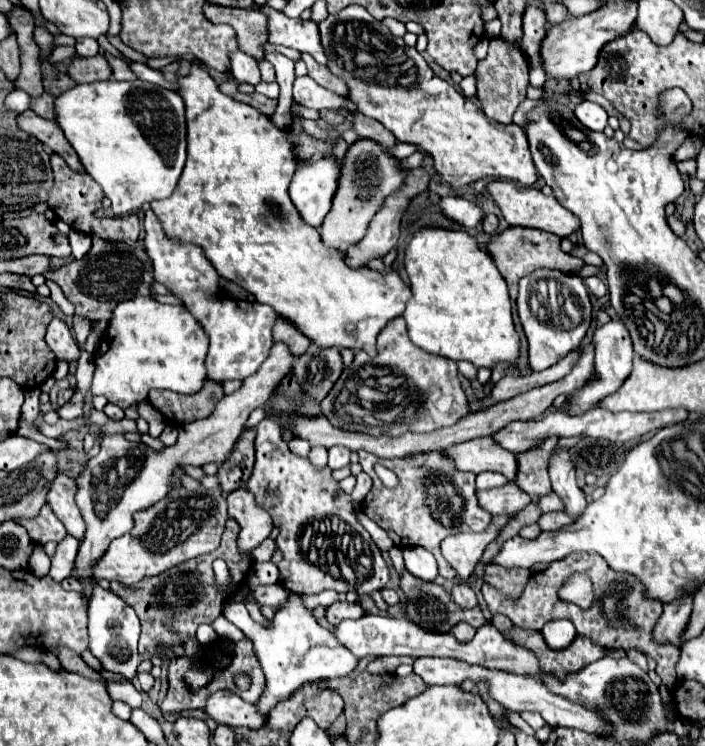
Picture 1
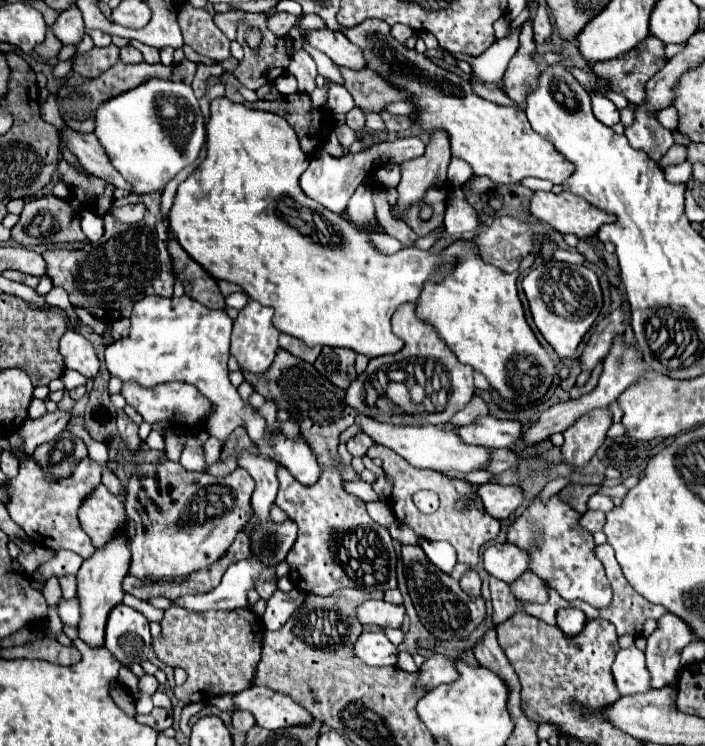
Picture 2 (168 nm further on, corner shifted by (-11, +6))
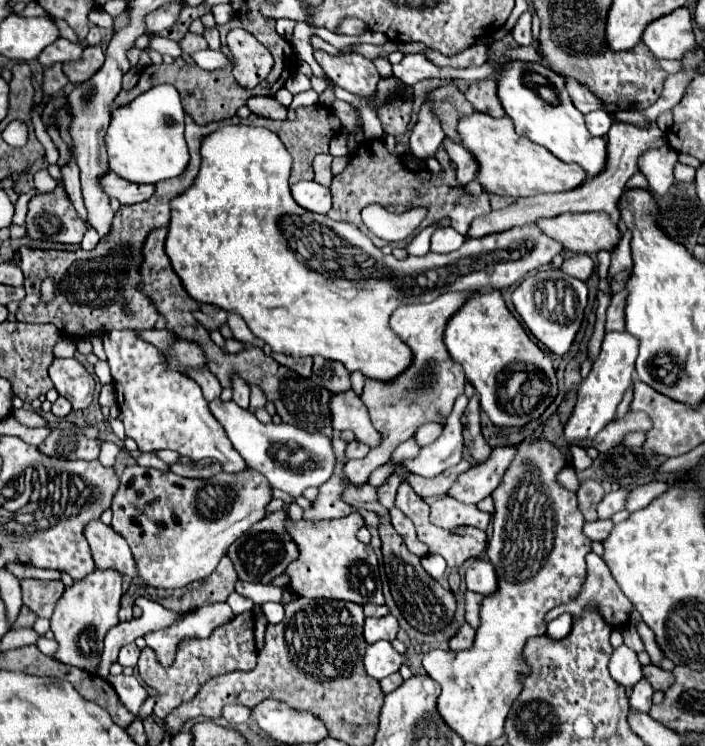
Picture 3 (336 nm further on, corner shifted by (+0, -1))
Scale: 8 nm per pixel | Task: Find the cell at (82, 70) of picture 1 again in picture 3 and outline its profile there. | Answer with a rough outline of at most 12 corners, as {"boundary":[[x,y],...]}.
{"boundary":[[100,45],[86,47],[78,61],[64,63],[70,83],[84,83],[102,67]]}

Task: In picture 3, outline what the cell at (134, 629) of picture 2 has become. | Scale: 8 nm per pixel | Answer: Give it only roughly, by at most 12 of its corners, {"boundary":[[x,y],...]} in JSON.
{"boundary":[[136,643],[124,645],[118,655],[122,667],[136,667],[140,649]]}

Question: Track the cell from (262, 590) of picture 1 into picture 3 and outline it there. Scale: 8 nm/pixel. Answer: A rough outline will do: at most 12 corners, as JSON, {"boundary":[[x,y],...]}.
{"boundary":[[238,581],[234,587],[256,605],[282,601],[282,587]]}

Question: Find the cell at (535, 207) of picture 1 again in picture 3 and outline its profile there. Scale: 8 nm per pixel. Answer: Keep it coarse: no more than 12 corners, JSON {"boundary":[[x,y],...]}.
{"boundary":[[604,213],[538,219],[572,253],[612,251],[618,227]]}

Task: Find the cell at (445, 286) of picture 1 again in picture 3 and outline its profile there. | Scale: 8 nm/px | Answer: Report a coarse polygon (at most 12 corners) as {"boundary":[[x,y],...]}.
{"boundary":[[498,289],[472,291],[444,345],[500,427],[540,419],[552,359]]}

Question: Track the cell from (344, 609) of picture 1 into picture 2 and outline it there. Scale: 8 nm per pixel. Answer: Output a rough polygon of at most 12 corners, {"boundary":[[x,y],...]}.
{"boundary":[[367,600],[357,608],[361,624],[401,628],[403,606]]}

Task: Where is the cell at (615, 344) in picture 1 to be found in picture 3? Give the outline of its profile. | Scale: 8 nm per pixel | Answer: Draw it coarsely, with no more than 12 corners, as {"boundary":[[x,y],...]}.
{"boundary":[[514,445],[494,447],[484,463],[460,475],[448,493],[482,501],[500,485],[516,457]]}

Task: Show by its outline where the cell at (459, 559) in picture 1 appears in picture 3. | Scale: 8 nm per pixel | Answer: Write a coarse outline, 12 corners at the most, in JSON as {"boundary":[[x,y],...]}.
{"boundary":[[572,467],[558,473],[558,485],[568,491],[580,487]]}

